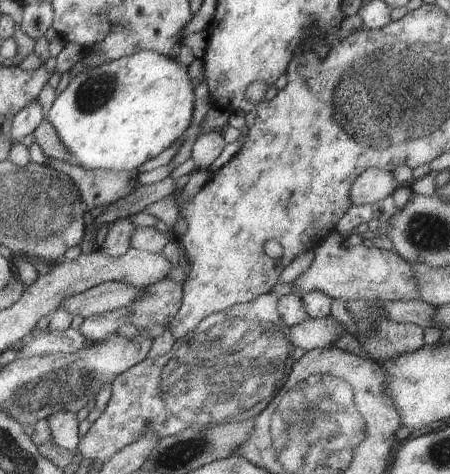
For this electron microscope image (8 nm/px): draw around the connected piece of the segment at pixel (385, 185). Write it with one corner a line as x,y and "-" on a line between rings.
365,168
350,187
352,205
370,204
386,198
399,187
392,172
381,168

